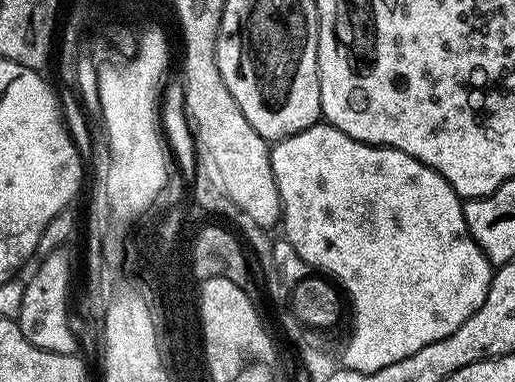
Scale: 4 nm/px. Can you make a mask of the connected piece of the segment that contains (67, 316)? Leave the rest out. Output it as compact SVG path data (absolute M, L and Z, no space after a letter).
M56 250L42 257L39 269L26 281L24 297L17 317L21 334L33 346L53 354L76 355L75 332L71 329L71 256L67 250Z

